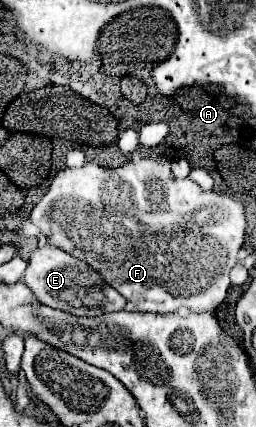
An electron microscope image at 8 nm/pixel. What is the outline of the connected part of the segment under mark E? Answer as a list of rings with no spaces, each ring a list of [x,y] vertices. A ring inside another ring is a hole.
[[[56,247],[34,249],[22,281],[34,291],[40,303],[72,315],[96,317],[112,311],[122,311],[126,307],[126,299],[118,291],[112,291],[112,287],[92,267]]]

